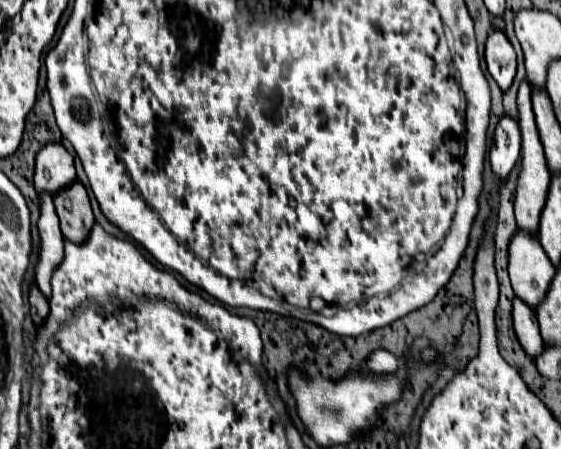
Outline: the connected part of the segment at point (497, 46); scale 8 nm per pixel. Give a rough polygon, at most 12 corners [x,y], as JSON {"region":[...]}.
{"region":[[501,31],[485,47],[489,75],[501,91],[515,77],[515,51]]}

